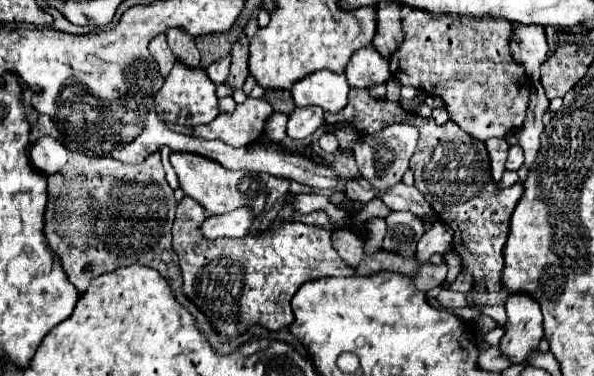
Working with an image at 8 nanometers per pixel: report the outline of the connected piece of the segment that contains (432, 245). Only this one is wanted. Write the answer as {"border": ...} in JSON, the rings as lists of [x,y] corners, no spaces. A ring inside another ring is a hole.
{"border":[[[443,222],[431,224],[431,228],[427,228],[423,238],[419,240],[417,260],[427,262],[433,254],[447,254],[451,250],[451,242],[453,242],[453,230],[447,224]]]}

